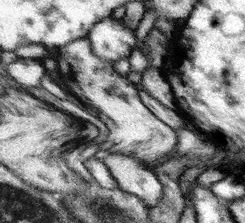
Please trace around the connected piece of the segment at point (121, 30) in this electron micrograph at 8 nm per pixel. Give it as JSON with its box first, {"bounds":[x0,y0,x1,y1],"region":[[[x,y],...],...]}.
{"bounds":[89,17,138,62],"region":[[[110,17],[94,25],[89,34],[94,52],[113,62],[130,58],[134,48],[138,48],[138,32],[130,28],[125,19]]]}

